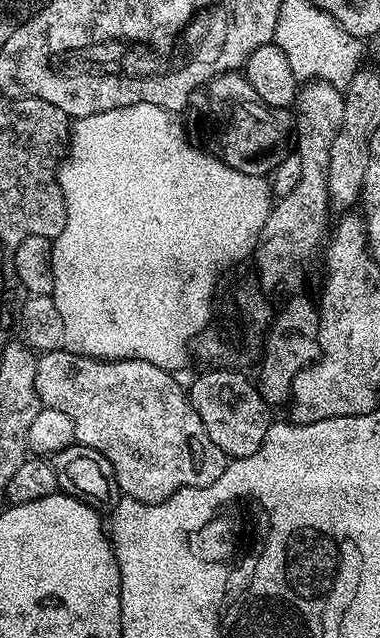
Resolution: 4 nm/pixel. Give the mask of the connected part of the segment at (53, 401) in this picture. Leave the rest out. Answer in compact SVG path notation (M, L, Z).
M64 347L44 352L38 358L37 395L46 408L53 411L62 411L64 415L69 415L69 419L73 419L75 440L78 444L85 447L93 447L93 451L101 451L101 455L105 455L105 459L109 459L109 463L113 463L115 482L119 484L120 494L143 501L146 505L156 505L157 502L169 499L169 495L173 495L182 489L196 489L197 487L205 487L206 485L217 483L217 479L221 479L229 460L227 453L221 451L221 447L217 447L217 443L213 443L213 439L209 439L209 435L205 431L205 423L201 423L201 415L197 415L188 390L184 386L182 389L179 386L178 379L175 377L178 376L174 372L157 367L153 363L145 363L141 359L105 361L97 357L86 357L80 353L72 353L70 349Z

